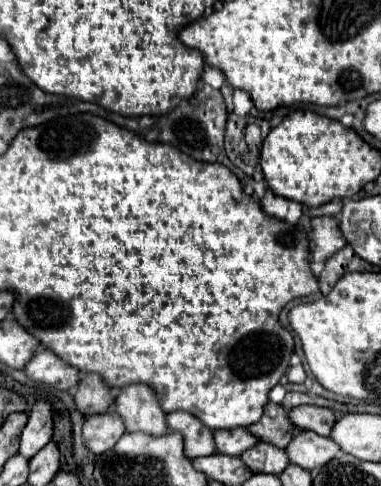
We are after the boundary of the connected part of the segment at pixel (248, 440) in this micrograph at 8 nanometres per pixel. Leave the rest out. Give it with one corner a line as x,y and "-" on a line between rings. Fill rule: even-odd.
231,428
231,430
217,430
215,432
217,452
229,456
241,456
247,448
259,442
257,436
249,432
249,428

